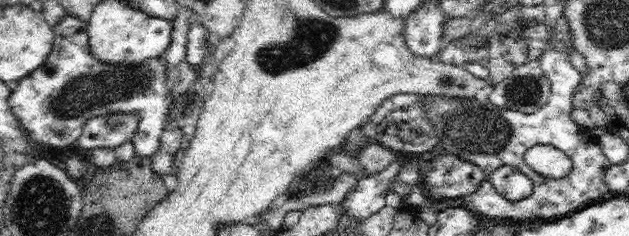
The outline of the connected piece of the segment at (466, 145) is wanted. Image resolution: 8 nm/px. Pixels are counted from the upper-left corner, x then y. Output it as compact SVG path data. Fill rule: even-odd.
M563 16L557 20L557 24L551 30L551 38L548 38L546 48L541 54L540 65L543 74L550 80L552 92L549 95L547 104L536 108L531 113L524 113L513 108L498 107L489 101L480 103L473 97L437 97L433 95L424 95L426 105L426 118L430 121L433 132L439 138L442 149L447 153L457 155L461 159L468 160L480 166L485 172L485 180L481 182L479 189L466 198L475 213L481 213L490 219L512 219L529 220L529 218L555 218L555 216L567 216L569 212L585 209L592 204L601 201L609 195L609 187L605 185L605 169L611 165L609 159L604 155L598 138L593 133L592 128L579 126L572 119L573 95L577 90L577 85L581 82L582 74L573 67L568 57L568 50L573 47L567 19ZM536 144L551 144L555 148L562 150L572 162L572 169L567 176L554 180L547 176L541 176L525 162L525 153ZM499 166L516 166L519 171L531 178L534 183L534 191L528 199L519 201L509 201L503 195L497 193L497 190L491 184L488 176L497 170Z

